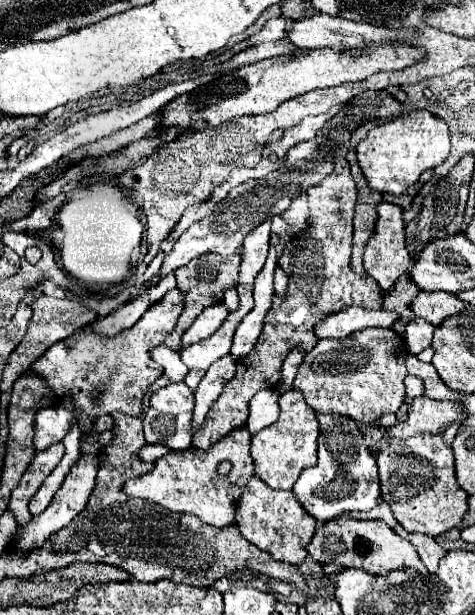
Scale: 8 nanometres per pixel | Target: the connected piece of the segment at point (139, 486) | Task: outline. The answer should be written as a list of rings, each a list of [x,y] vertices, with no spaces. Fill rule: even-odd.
[[[242,426],[226,434],[220,442],[210,446],[206,452],[200,450],[200,456],[192,448],[180,452],[172,450],[168,456],[156,462],[156,468],[152,472],[128,480],[122,492],[128,496],[138,496],[156,502],[168,510],[194,514],[206,524],[224,528],[232,524],[236,498],[240,496],[240,490],[248,482],[248,478],[254,474],[254,460],[250,456],[250,438],[252,438],[250,432]],[[222,460],[228,460],[232,464],[232,470],[226,476],[218,474],[218,464]]]

